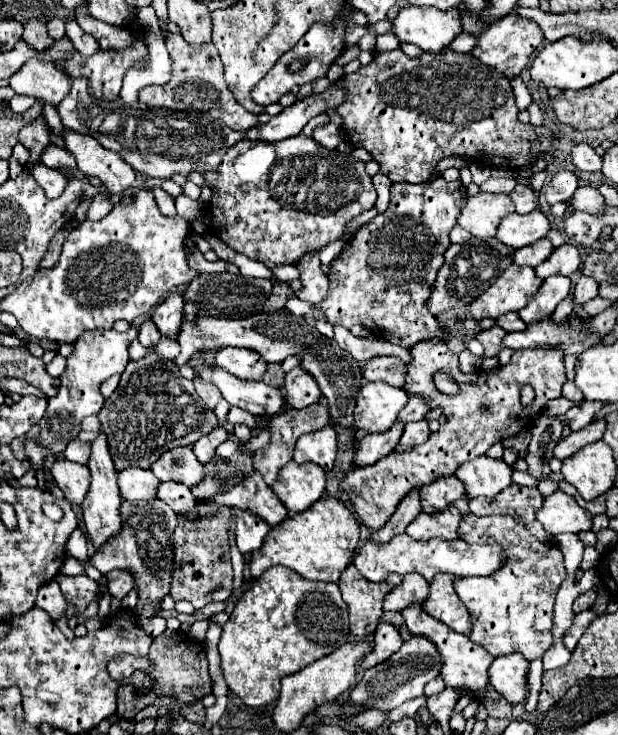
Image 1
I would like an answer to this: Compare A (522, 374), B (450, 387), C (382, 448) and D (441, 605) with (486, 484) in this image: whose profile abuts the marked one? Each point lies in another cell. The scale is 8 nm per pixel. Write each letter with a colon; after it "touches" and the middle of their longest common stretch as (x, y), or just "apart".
A: touches (468, 461)
B: apart
C: apart
D: apart

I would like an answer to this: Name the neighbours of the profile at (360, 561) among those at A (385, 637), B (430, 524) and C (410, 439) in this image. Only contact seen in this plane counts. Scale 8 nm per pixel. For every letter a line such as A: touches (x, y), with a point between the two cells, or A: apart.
A: apart
B: touches (429, 539)
C: apart

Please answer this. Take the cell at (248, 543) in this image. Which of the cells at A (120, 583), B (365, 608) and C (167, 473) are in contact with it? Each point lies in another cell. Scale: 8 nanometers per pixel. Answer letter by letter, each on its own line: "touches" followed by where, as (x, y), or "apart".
A: apart
B: apart
C: apart

